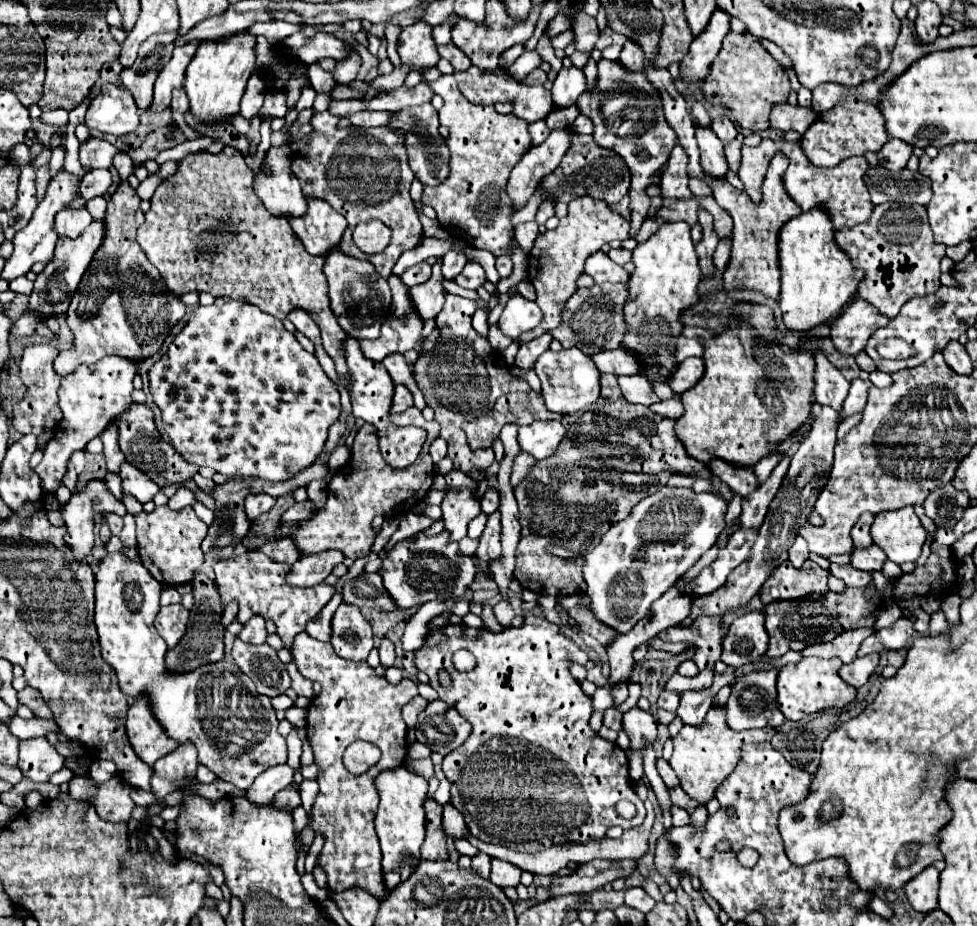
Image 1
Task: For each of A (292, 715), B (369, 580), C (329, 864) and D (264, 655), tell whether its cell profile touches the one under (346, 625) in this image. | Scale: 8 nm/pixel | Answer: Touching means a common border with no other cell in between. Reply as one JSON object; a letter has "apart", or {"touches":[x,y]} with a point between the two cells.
{"A":"apart","B":{"touches":[353,605]},"C":{"touches":[343,657]},"D":"apart"}

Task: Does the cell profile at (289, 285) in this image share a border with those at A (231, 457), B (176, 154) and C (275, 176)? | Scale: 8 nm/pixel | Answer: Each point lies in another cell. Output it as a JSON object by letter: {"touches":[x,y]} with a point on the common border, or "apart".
{"A":{"touches":[251,303]},"B":{"touches":[189,154]},"C":{"touches":[262,201]}}

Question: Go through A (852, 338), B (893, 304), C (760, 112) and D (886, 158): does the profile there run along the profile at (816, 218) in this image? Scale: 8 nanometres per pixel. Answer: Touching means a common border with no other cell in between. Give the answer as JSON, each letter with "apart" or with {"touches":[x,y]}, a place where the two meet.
{"A":{"touches":[839,314]},"B":{"touches":[851,259]},"C":"apart","D":"apart"}

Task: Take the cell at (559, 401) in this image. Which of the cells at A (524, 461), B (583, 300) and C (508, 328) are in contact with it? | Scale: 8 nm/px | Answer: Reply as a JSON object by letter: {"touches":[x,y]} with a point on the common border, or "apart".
{"A":"apart","B":{"touches":[579,349]},"C":"apart"}

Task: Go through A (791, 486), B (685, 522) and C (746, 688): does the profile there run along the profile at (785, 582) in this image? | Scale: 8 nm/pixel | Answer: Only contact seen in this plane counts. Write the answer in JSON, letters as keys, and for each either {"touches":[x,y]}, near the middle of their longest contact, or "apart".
{"A":{"touches":[769,574]},"B":"apart","C":"apart"}

